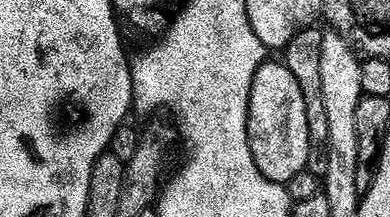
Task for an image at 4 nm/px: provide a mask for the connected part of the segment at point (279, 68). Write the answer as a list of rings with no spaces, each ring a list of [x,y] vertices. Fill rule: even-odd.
[[[265,61],[254,76],[248,105],[248,143],[258,172],[273,184],[294,180],[294,176],[309,169],[313,161],[306,100],[302,88],[298,88],[298,80],[294,80],[283,61]]]

